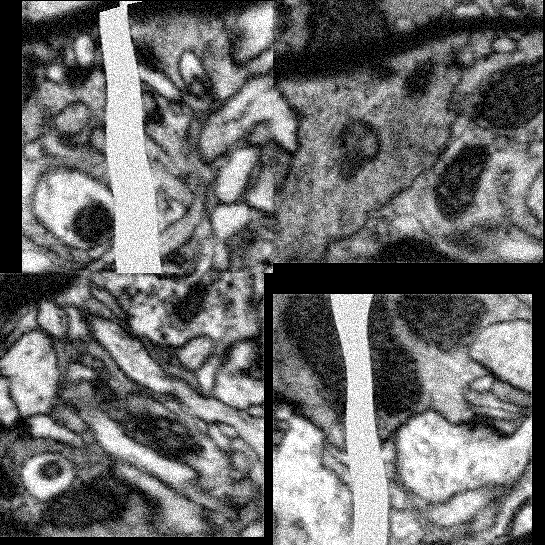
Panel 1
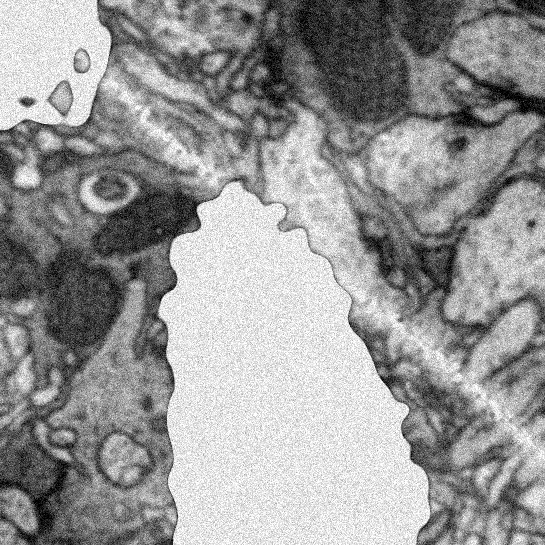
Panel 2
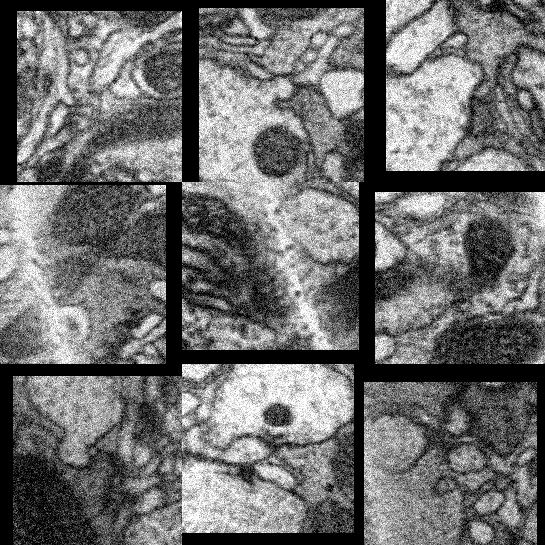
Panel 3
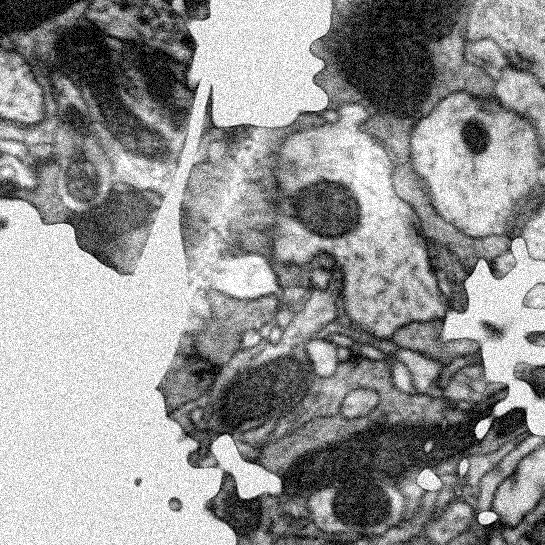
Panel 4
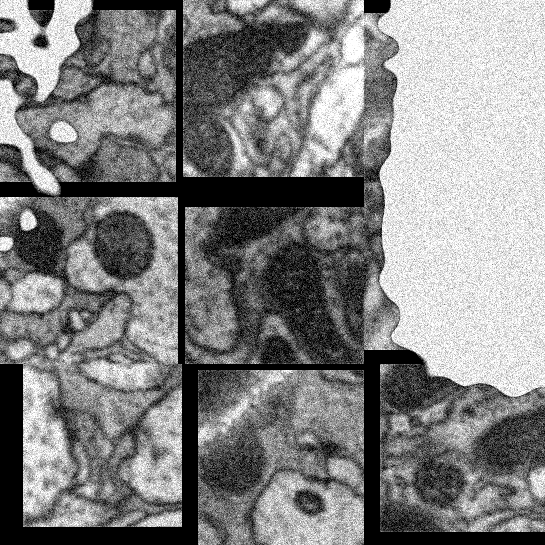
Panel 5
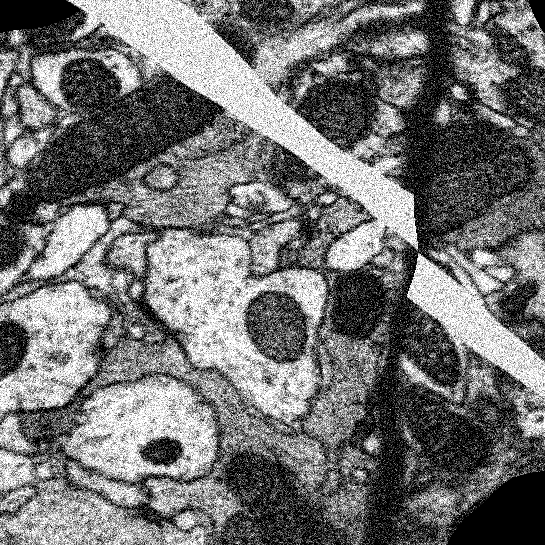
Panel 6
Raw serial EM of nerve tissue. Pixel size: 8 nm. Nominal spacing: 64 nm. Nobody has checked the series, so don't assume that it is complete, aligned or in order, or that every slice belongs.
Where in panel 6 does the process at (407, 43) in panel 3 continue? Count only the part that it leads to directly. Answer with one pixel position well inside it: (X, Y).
(74, 231)

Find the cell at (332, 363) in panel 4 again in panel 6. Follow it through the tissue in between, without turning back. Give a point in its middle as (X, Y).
(257, 196)

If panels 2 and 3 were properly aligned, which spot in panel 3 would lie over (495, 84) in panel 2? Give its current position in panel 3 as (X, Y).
(252, 479)

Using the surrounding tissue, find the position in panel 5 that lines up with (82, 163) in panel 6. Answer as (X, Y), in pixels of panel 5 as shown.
(219, 62)

